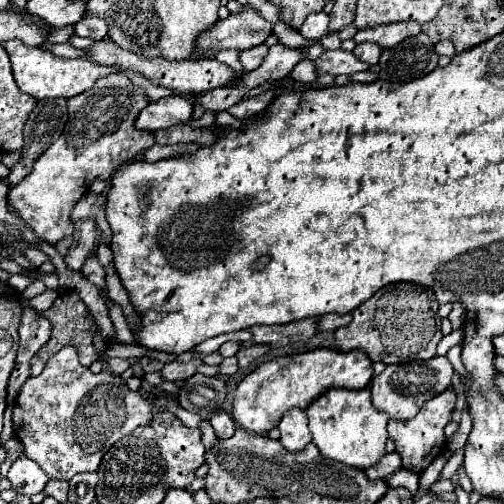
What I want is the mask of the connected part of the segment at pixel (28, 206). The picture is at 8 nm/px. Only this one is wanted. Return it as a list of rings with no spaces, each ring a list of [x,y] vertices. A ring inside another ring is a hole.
[[[112,72],[106,78],[98,80],[90,90],[84,94],[78,94],[68,100],[68,122],[64,126],[62,136],[34,162],[32,172],[14,188],[8,192],[8,202],[20,212],[20,218],[30,224],[30,228],[46,242],[56,244],[58,240],[72,234],[72,218],[70,212],[76,206],[76,202],[88,192],[94,180],[112,180],[112,174],[124,164],[136,160],[144,150],[148,150],[154,144],[154,134],[138,130],[134,126],[134,120],[138,118],[138,112],[148,106],[148,98],[144,90],[130,82],[130,78],[124,72]]]

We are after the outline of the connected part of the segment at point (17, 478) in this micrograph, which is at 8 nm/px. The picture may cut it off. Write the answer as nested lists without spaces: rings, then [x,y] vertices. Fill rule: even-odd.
[[[20,456],[10,472],[8,472],[8,480],[12,484],[12,488],[18,492],[18,494],[26,494],[26,496],[32,496],[32,494],[38,494],[44,490],[46,482],[50,480],[46,476],[46,472],[42,468],[38,468],[36,462],[30,462],[30,458],[26,456]]]

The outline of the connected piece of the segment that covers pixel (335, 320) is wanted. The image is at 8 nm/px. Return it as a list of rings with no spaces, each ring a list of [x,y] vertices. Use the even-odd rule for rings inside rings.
[[[326,314],[320,318],[320,324],[318,324],[318,330],[336,330],[336,328],[342,328],[346,324],[352,322],[352,314],[346,314],[346,316],[340,316],[340,314]]]

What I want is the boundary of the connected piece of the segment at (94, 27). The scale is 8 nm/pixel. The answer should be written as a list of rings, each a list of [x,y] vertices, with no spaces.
[[[92,16],[92,18],[82,18],[78,24],[76,24],[76,36],[82,36],[82,38],[92,38],[92,40],[102,40],[106,38],[108,34],[108,26],[102,18],[98,16]]]

